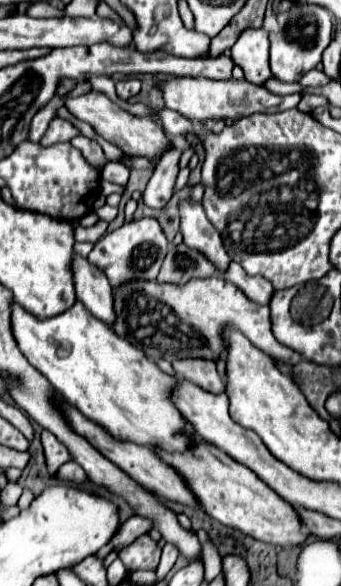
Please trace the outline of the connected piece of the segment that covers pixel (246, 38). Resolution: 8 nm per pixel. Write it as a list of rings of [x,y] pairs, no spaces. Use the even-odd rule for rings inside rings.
[[[245,29],[237,43],[231,47],[231,59],[245,71],[245,79],[255,85],[263,85],[271,77],[269,71],[269,51],[267,51],[267,31],[265,29]]]

